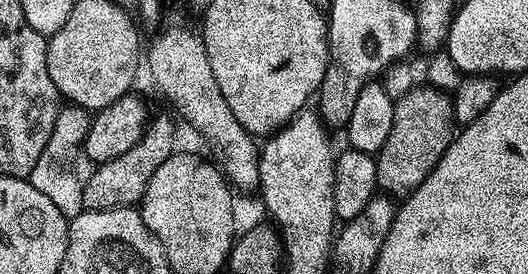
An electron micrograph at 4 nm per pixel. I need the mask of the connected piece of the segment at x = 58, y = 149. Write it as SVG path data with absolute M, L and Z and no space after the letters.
M76 104L61 106L58 117L55 118L54 129L47 138L46 148L42 151L38 162L29 175L29 182L38 193L43 193L57 205L59 211L70 221L81 214L86 208L84 205L84 182L81 176L74 175L72 161L81 156L86 133L89 132L91 116L84 107Z

